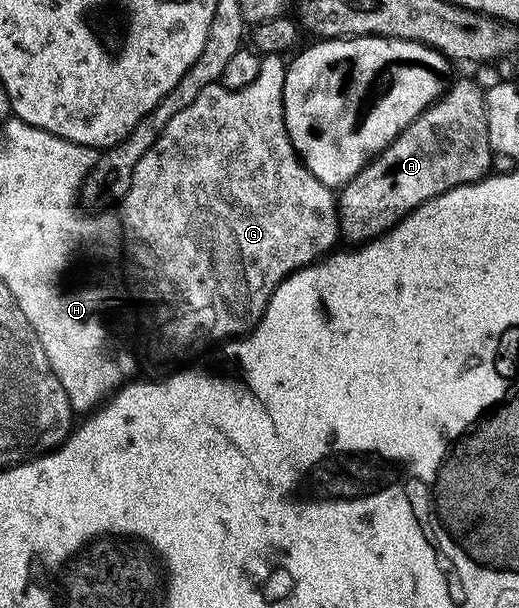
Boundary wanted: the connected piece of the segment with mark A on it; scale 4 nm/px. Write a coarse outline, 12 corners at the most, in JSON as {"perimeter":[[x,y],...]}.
{"perimeter":[[447,86],[338,193],[340,236],[381,237],[493,172],[484,95]]}

